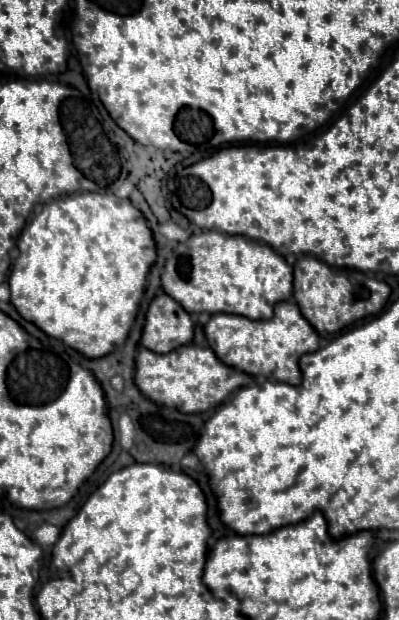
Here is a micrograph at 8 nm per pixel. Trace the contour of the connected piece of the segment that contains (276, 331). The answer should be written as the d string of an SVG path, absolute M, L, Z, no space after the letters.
M278 303L274 309L274 317L268 321L250 321L240 315L218 313L212 315L208 325L204 327L208 345L222 359L222 363L248 373L248 375L264 375L276 379L280 383L298 385L302 375L298 369L298 359L304 353L318 349L318 333L314 327L302 317L296 303Z

